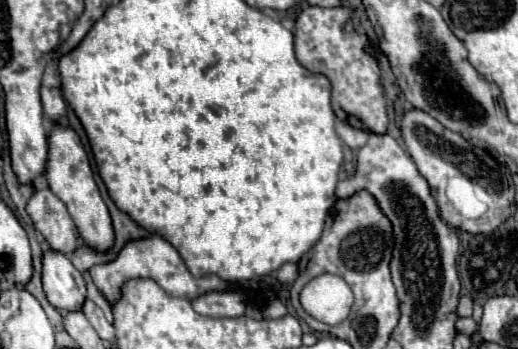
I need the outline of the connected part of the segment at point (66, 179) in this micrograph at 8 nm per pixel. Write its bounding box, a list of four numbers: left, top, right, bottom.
[44,121,114,249]

